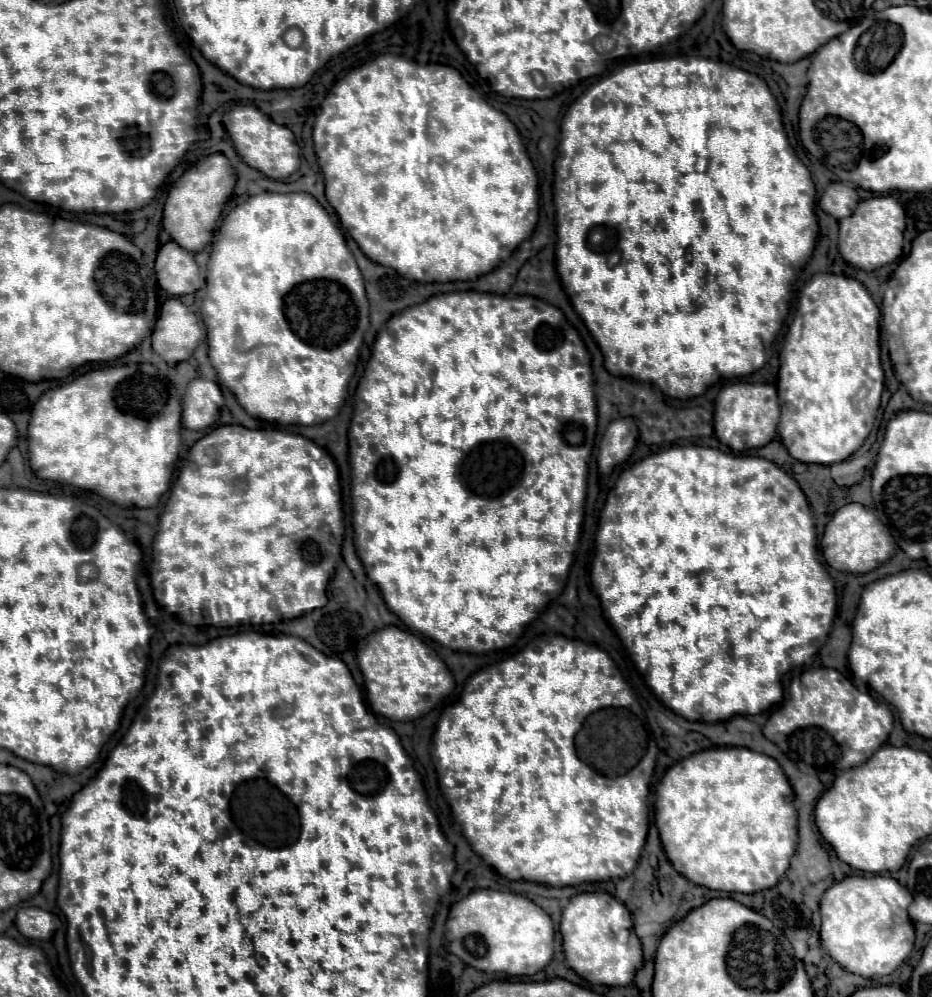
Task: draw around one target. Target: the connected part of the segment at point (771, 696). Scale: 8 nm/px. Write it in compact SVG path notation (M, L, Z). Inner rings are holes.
M699 445L671 447L663 453L645 457L621 473L615 489L609 493L605 507L601 509L591 583L601 599L605 619L613 625L625 649L633 653L637 669L645 675L647 685L669 709L689 721L717 723L735 715L775 712L783 702L782 675L794 666L813 663L813 655L827 641L835 617L835 583L825 569L824 559L818 557L813 515L797 481L763 457L721 453L719 449Z

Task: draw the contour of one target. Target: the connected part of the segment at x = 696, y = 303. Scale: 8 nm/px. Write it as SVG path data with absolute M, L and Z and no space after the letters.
M670 57L625 65L597 81L569 107L561 125L553 185L557 275L575 311L603 351L609 373L655 383L669 397L689 399L703 395L713 383L751 375L767 363L767 351L787 315L795 265L809 261L819 233L817 219L813 219L815 185L809 169L797 159L783 133L777 101L763 79L723 61L703 57Z

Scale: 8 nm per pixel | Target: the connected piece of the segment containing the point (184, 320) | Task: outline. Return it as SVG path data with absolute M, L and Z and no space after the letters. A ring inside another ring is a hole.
M177 297L163 303L153 329L153 351L167 365L173 367L187 361L203 337L205 325L189 307L185 307Z

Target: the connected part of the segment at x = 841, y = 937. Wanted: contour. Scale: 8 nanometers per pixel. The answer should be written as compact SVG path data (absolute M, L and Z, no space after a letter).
M891 874L845 877L821 897L821 945L849 973L861 977L891 975L913 951L915 929L907 915L911 893Z

